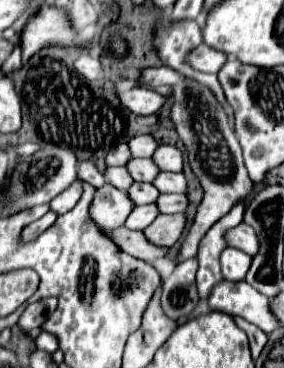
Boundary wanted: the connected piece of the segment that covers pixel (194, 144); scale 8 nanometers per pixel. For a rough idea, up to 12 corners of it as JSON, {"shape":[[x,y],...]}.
{"shape":[[165,65],[173,89],[171,121],[203,199],[175,263],[253,195],[227,111],[207,85]]}

